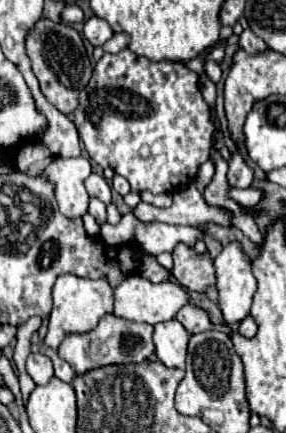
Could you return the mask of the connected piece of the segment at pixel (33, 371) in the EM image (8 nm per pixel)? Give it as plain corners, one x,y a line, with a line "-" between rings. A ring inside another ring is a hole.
35,351
27,357
27,373
37,385
47,385
53,377
53,363
45,353

